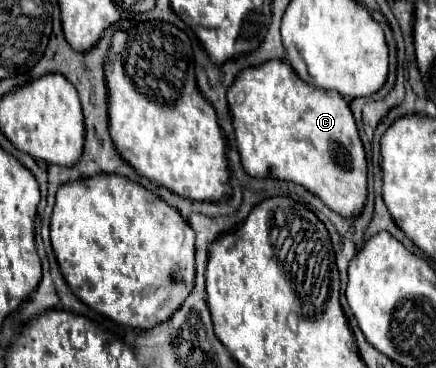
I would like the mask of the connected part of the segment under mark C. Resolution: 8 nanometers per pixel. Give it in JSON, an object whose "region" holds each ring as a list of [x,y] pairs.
{"region":[[[268,60],[266,64],[256,66],[256,68],[248,68],[248,70],[244,70],[238,76],[238,80],[234,82],[234,86],[228,90],[228,104],[230,104],[230,112],[232,112],[232,122],[234,122],[234,130],[236,130],[236,142],[238,142],[242,166],[244,166],[244,170],[250,176],[254,176],[254,178],[266,178],[266,176],[270,176],[270,178],[276,178],[276,180],[286,180],[286,182],[300,184],[306,190],[310,190],[314,196],[318,196],[330,210],[334,210],[336,214],[340,214],[344,218],[358,216],[362,212],[364,202],[366,202],[366,194],[368,194],[368,190],[366,190],[366,152],[364,152],[364,146],[362,146],[362,140],[360,140],[354,116],[352,116],[352,110],[350,110],[348,102],[338,92],[320,90],[316,86],[310,86],[304,80],[296,78],[296,74],[294,74],[294,80],[292,80],[292,68],[286,62]]]}

